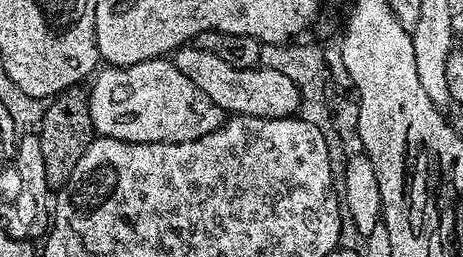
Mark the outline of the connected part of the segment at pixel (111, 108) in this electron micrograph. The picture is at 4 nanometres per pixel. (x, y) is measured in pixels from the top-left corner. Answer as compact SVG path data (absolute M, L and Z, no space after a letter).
M167 57L128 67L104 66L90 83L89 117L96 136L104 139L126 143L180 143L193 141L225 121L222 109L209 101L209 97Z

